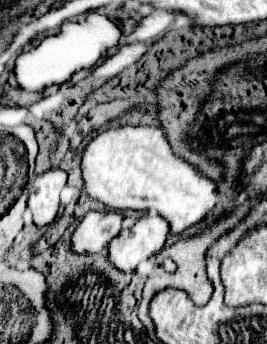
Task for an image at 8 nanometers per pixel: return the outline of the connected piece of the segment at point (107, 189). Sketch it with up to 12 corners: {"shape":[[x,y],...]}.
{"shape":[[109,127],[81,155],[83,191],[111,209],[203,221],[217,189],[161,129]]}

